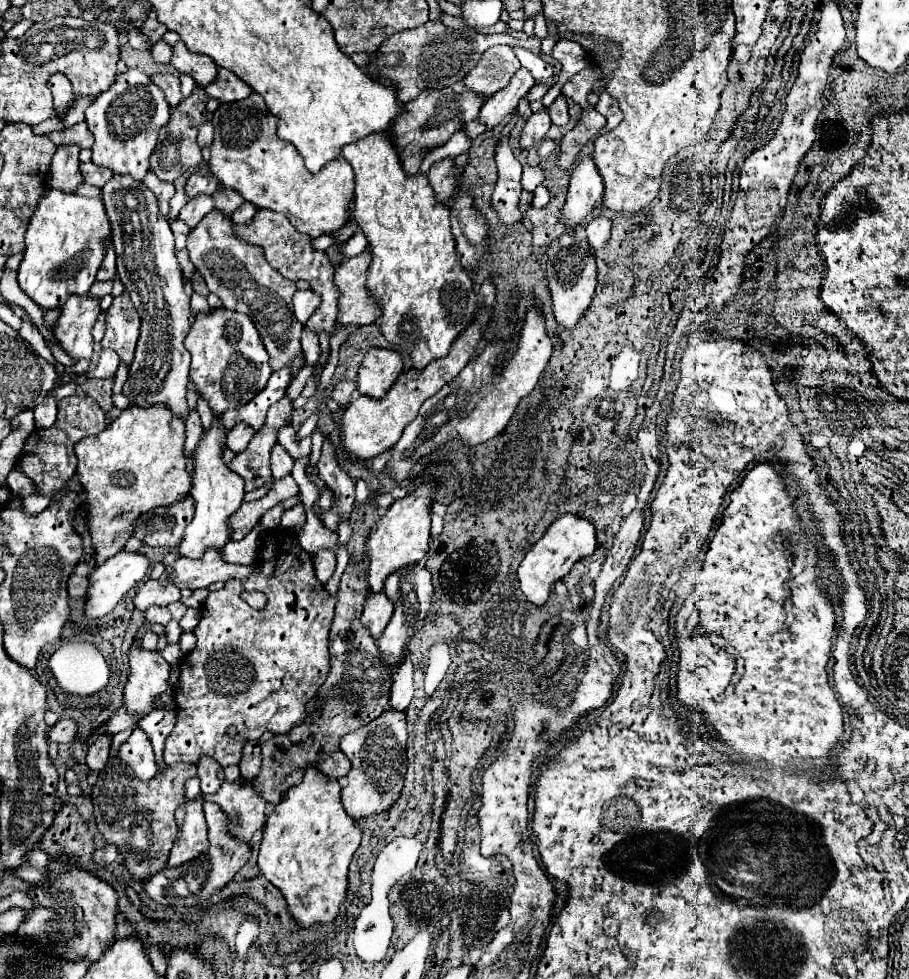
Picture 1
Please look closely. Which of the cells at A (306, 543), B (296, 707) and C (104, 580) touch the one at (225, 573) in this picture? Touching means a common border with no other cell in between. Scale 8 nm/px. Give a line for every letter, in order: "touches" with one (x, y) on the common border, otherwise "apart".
A: apart
B: touches (243, 578)
C: apart

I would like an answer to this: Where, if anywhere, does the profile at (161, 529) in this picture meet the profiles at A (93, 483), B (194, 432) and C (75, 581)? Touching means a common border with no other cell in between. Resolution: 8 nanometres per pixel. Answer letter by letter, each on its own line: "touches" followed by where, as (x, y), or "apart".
A: touches (154, 508)
B: apart
C: apart

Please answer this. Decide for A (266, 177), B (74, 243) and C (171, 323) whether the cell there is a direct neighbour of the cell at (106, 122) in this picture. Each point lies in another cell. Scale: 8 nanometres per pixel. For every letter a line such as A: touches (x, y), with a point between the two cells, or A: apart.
A: apart
B: apart
C: touches (128, 175)

